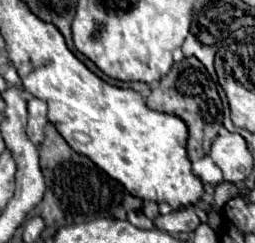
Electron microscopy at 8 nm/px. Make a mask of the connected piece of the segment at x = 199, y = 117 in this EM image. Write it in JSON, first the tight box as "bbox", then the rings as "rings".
{"bbox":[147,57,223,161],"rings":[[[185,57],[181,63],[175,63],[171,71],[159,81],[159,85],[153,87],[151,95],[147,97],[147,105],[161,113],[173,113],[185,121],[189,129],[187,155],[191,161],[197,161],[209,153],[211,143],[223,125],[223,105],[217,95],[215,83],[207,75],[203,63],[199,63],[199,59],[195,57]]]}

